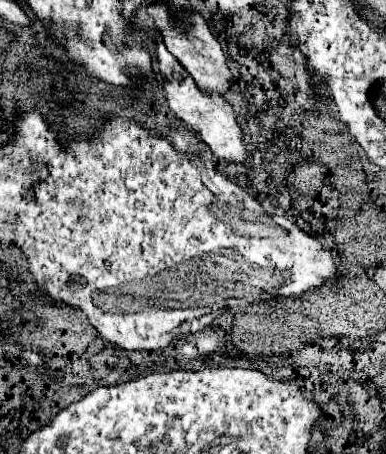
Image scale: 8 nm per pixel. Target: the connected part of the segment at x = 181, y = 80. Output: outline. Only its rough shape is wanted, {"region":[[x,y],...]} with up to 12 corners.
{"region":[[157,38],[171,110],[217,158],[249,164],[233,106]]}

